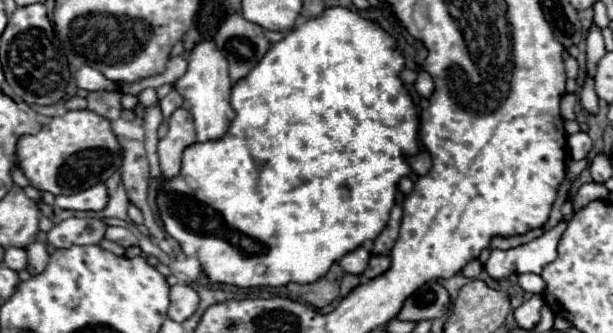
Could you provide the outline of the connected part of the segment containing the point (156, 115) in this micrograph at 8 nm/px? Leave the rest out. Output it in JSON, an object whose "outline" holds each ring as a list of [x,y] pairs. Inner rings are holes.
{"outline":[[[157,105],[149,107],[145,111],[145,133],[147,133],[147,141],[145,141],[145,149],[147,149],[147,159],[151,165],[151,177],[153,179],[161,179],[161,165],[159,165],[159,157],[157,157],[157,129],[163,123],[163,115],[161,109]]]}

